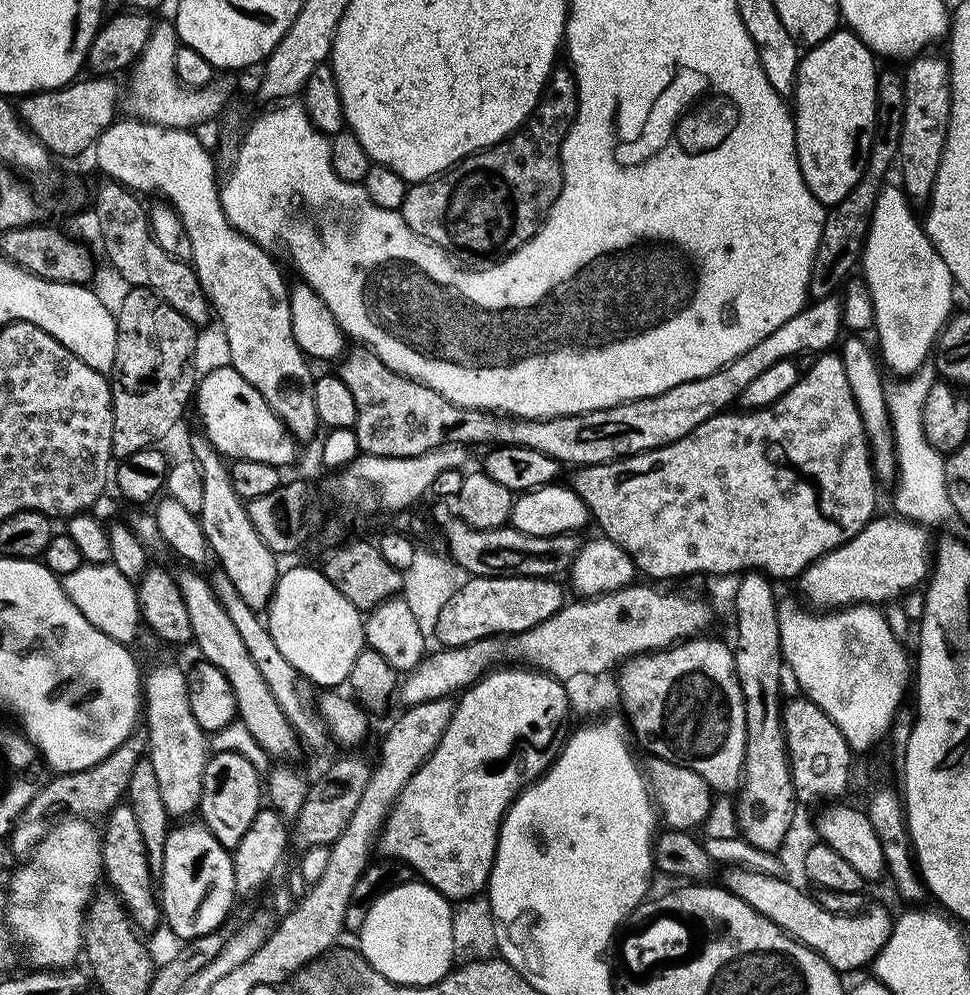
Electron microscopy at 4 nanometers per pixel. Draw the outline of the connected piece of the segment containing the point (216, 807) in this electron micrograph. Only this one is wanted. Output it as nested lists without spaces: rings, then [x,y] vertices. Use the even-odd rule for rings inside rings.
[[[218,752],[209,755],[202,774],[199,819],[222,842],[222,846],[234,850],[238,842],[250,830],[250,822],[262,811],[262,772],[247,761],[242,754]]]

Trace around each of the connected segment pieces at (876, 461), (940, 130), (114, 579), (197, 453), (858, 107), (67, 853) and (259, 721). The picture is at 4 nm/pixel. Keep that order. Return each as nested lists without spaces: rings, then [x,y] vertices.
[[[852,334],[843,341],[839,356],[846,366],[846,378],[850,378],[850,390],[854,394],[854,402],[858,406],[858,414],[862,414],[862,426],[868,434],[868,447],[872,458],[872,471],[877,481],[890,482],[897,479],[896,452],[893,448],[892,426],[888,417],[886,381],[880,377],[881,361],[877,353],[859,335]]]
[[[933,54],[913,56],[903,69],[905,104],[902,110],[902,126],[898,168],[904,195],[909,201],[927,201],[936,181],[936,171],[944,153],[944,141],[948,138],[948,123],[952,117],[952,65],[947,59]]]
[[[83,564],[74,574],[62,577],[64,593],[78,610],[82,610],[82,618],[90,622],[102,634],[114,638],[120,644],[131,645],[136,631],[142,628],[140,615],[140,599],[136,596],[137,585],[128,580],[125,574],[111,564]]]
[[[196,434],[192,440],[190,456],[195,460],[198,470],[202,470],[203,501],[198,515],[211,555],[220,559],[219,571],[224,572],[226,578],[230,578],[234,590],[238,590],[238,595],[246,602],[246,606],[257,610],[267,609],[276,589],[276,580],[281,573],[281,569],[276,568],[276,553],[269,550],[262,538],[258,538],[258,530],[254,530],[250,523],[245,501],[241,500],[238,494],[234,494],[225,457],[200,434]]]
[[[837,30],[830,38],[826,38],[821,44],[815,48],[807,49],[803,53],[800,68],[796,71],[796,91],[794,93],[794,101],[796,100],[796,108],[794,104],[794,127],[796,129],[796,155],[794,162],[802,170],[802,178],[806,182],[806,186],[810,190],[810,194],[816,199],[817,205],[831,206],[842,202],[842,198],[846,198],[846,194],[850,194],[858,185],[858,180],[863,176],[863,170],[868,162],[868,151],[871,148],[872,135],[876,128],[876,79],[878,75],[877,61],[865,44],[851,30]]]
[[[65,818],[57,820],[32,850],[31,856],[12,876],[8,884],[8,931],[13,941],[24,940],[24,948],[40,970],[63,970],[77,963],[84,947],[84,913],[102,880],[102,854],[100,853],[101,833],[88,818]]]
[[[184,566],[184,569],[178,574],[175,573],[174,576],[178,590],[182,594],[182,602],[186,602],[186,618],[190,618],[190,630],[192,631],[194,644],[200,647],[200,652],[204,655],[201,657],[207,663],[218,666],[218,670],[222,670],[222,674],[226,674],[226,678],[234,690],[238,720],[245,724],[247,730],[250,730],[250,734],[254,736],[254,740],[260,744],[262,750],[268,752],[269,757],[272,758],[294,755],[296,746],[298,748],[296,732],[286,718],[286,714],[282,714],[278,702],[274,702],[274,694],[270,694],[270,686],[266,686],[266,678],[262,678],[258,666],[254,666],[253,660],[250,659],[250,653],[246,651],[246,645],[243,644],[238,629],[234,627],[234,622],[230,622],[226,610],[222,610],[222,604],[218,602],[218,598],[212,590],[211,579],[207,575],[203,576],[200,572],[203,571],[192,566]]]

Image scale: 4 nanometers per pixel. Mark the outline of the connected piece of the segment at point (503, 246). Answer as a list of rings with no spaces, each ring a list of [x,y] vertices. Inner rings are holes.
[[[557,66],[553,68],[535,110],[512,135],[498,144],[465,156],[459,164],[452,165],[438,176],[409,183],[406,198],[398,210],[406,226],[410,226],[410,230],[414,230],[414,234],[418,234],[423,240],[429,240],[453,253],[477,252],[480,256],[500,258],[507,253],[517,252],[540,231],[540,225],[560,196],[564,185],[560,147],[575,117],[576,78],[572,75],[571,67]]]

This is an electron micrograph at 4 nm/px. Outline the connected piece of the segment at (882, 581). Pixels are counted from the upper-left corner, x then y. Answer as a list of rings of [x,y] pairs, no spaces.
[[[896,514],[890,516],[877,515],[850,542],[838,546],[818,558],[798,578],[798,585],[804,596],[816,610],[835,610],[847,608],[853,604],[883,605],[883,600],[903,597],[905,594],[919,589],[930,575],[930,565],[934,560],[934,544],[928,541],[929,529],[912,520],[901,519]]]

